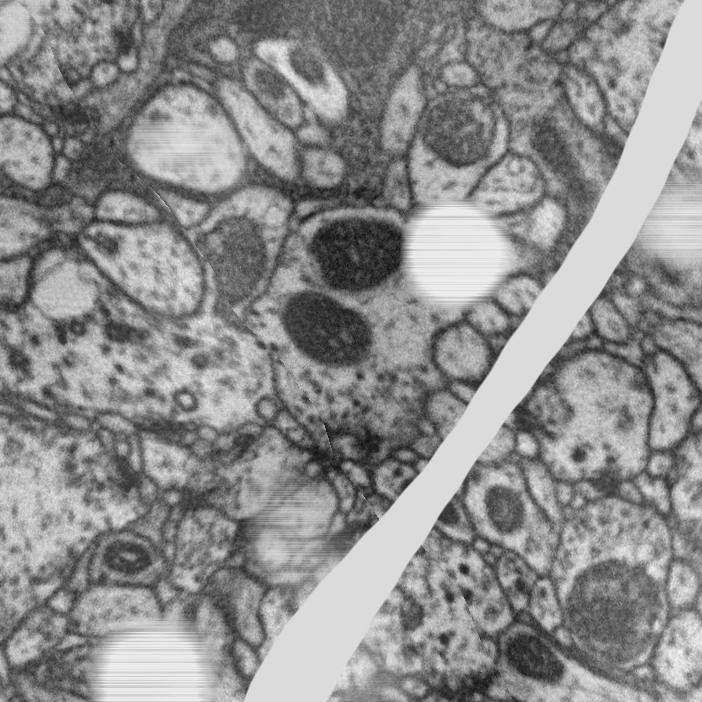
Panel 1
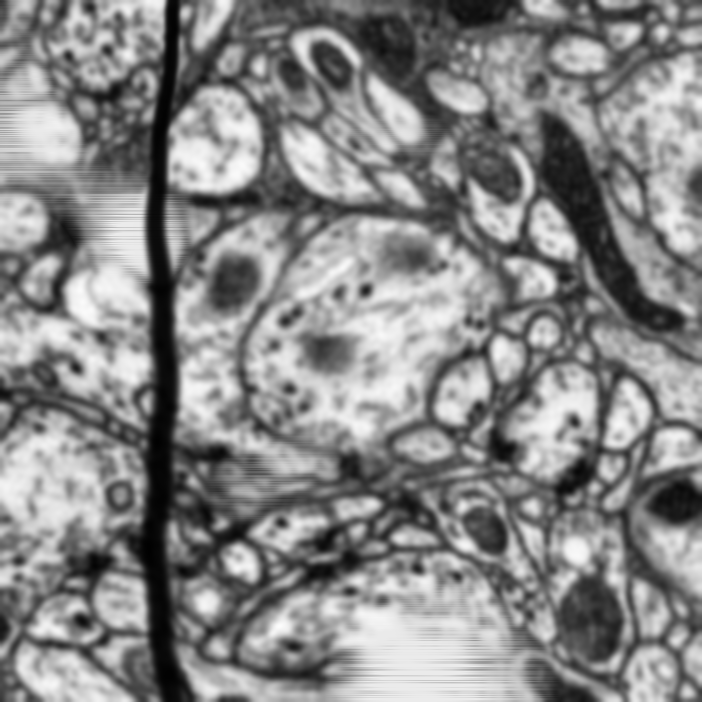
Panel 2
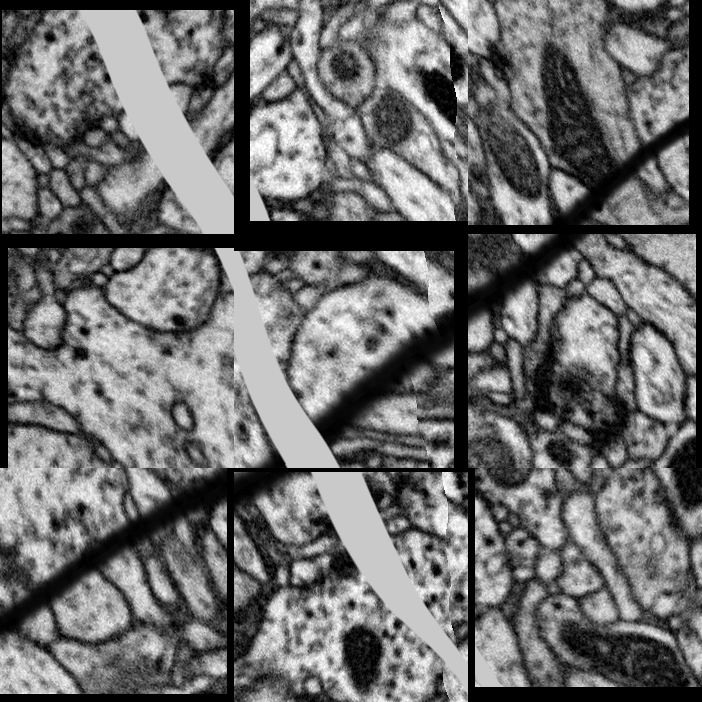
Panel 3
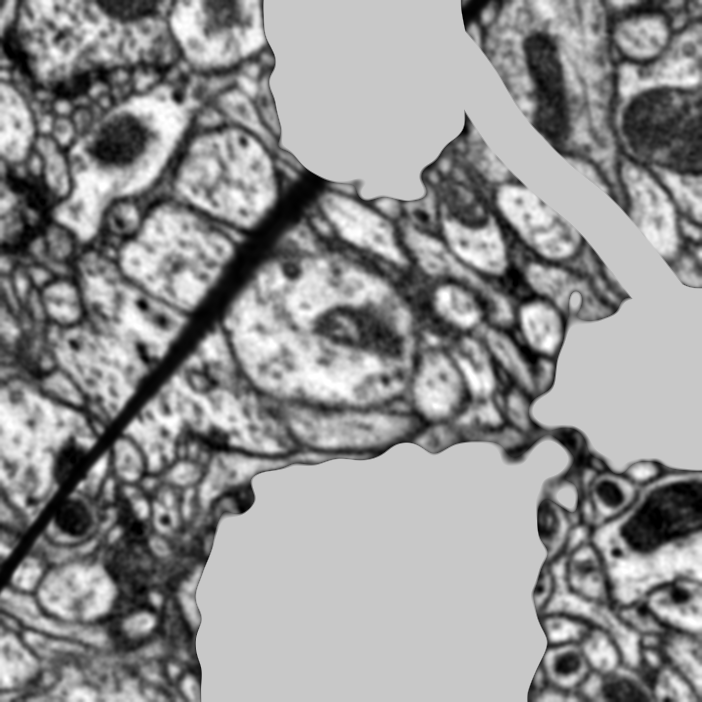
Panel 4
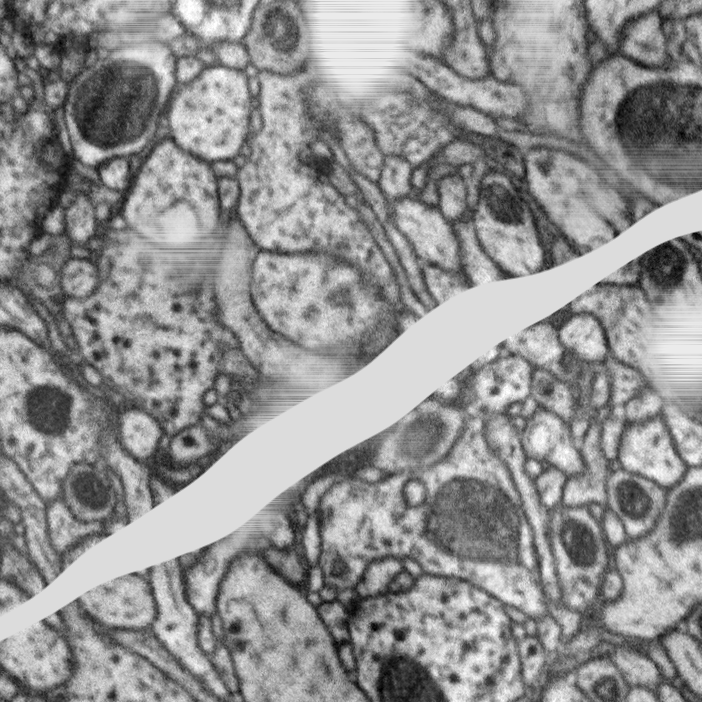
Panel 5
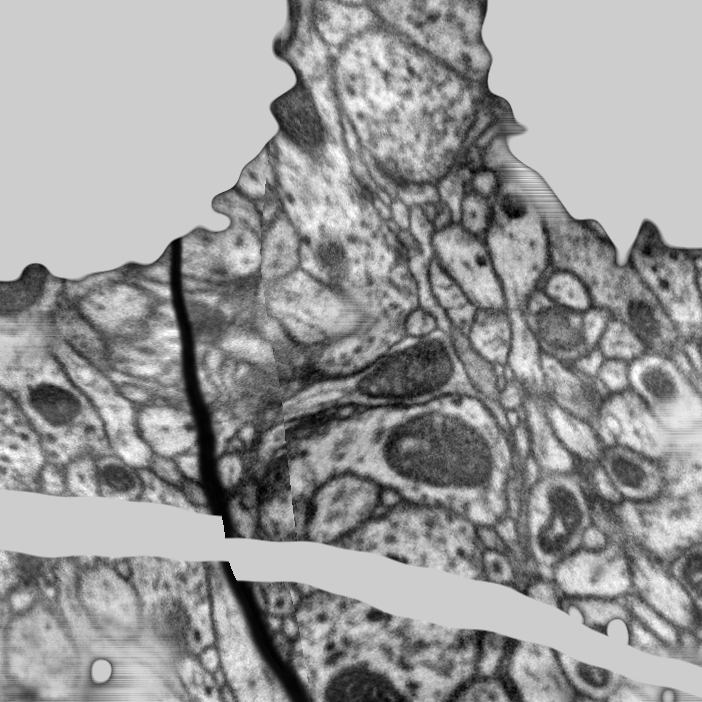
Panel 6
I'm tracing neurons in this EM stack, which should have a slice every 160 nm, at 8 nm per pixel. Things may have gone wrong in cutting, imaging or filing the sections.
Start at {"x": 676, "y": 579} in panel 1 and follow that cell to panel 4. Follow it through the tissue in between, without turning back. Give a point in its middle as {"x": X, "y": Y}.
{"x": 684, "y": 606}

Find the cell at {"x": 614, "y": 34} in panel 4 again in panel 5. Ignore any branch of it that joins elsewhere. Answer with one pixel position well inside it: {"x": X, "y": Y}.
{"x": 644, "y": 40}

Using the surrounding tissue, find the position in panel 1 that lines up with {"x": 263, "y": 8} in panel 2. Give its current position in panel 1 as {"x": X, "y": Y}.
{"x": 233, "y": 12}

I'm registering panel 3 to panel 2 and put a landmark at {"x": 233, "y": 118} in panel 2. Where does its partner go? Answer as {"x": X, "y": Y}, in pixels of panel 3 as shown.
{"x": 296, "y": 132}

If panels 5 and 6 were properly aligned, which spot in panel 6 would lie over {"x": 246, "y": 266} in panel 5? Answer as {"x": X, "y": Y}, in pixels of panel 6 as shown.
{"x": 291, "y": 283}

